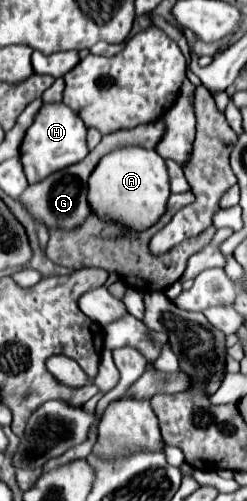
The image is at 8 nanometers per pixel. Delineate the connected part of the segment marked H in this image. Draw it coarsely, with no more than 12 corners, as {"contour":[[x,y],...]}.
{"contour":[[43,104],[21,144],[29,184],[89,154],[87,126]]}

